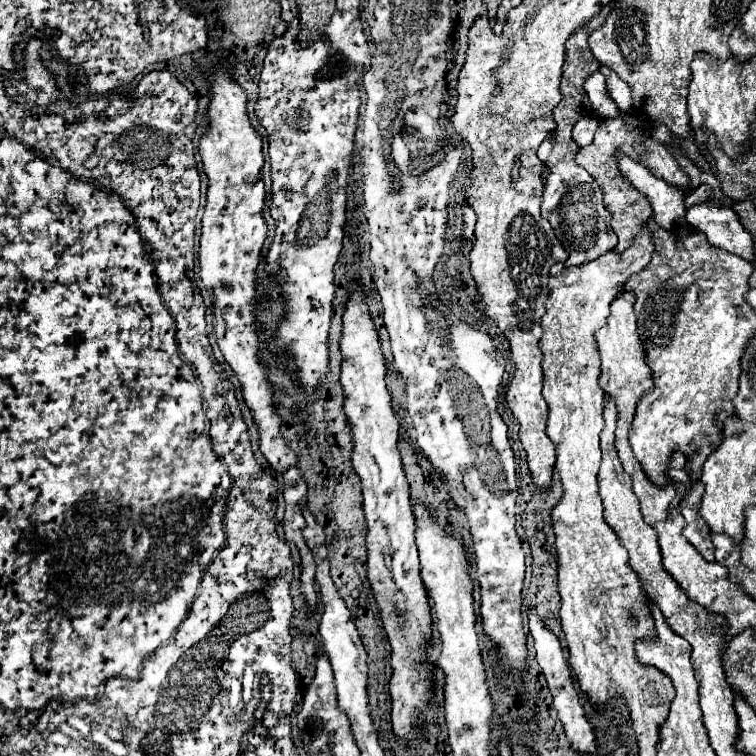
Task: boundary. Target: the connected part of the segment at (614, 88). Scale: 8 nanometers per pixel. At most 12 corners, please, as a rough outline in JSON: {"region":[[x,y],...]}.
{"region":[[610,67],[598,69],[608,79],[608,91],[618,109],[632,109],[630,87]]}

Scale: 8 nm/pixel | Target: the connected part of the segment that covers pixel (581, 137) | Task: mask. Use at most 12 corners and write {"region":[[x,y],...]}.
{"region":[[582,117],[572,131],[572,139],[582,147],[590,145],[598,119]]}

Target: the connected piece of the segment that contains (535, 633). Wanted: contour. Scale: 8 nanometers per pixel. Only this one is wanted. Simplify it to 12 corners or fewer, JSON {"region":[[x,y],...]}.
{"region":[[528,611],[536,661],[566,739],[580,755],[596,739],[558,637]]}

